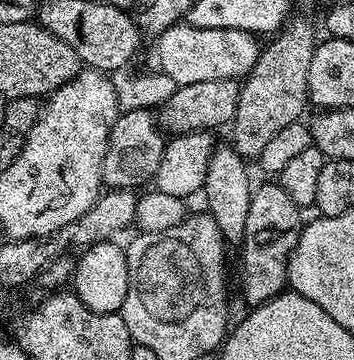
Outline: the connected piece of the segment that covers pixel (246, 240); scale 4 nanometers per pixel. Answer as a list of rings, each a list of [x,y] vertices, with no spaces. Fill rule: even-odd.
[[[266,180],[263,186],[255,185],[250,196],[248,220],[244,224],[242,249],[242,298],[247,307],[263,306],[287,289],[286,262],[296,248],[304,225],[303,211],[284,192],[277,181]]]

